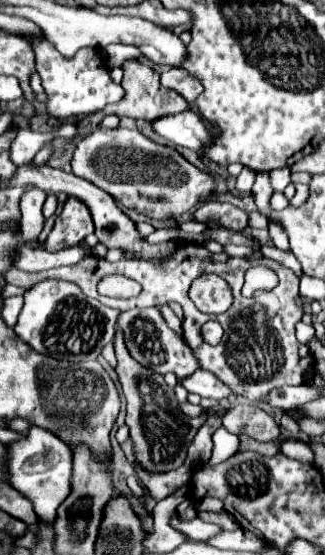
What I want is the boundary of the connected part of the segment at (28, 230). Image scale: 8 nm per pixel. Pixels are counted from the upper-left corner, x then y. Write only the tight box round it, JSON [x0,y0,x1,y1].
[21,189,47,239]

